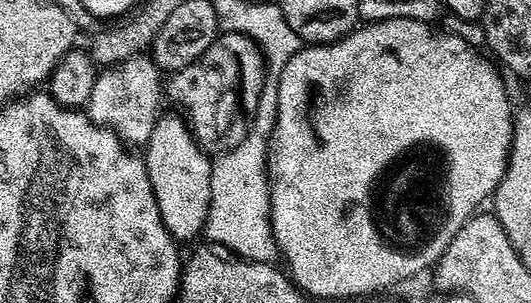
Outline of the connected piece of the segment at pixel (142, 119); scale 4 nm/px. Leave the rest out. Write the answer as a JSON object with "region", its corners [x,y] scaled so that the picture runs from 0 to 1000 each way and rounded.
{"region":[[[275,172],[217,218],[198,221],[173,277],[173,317],[158,353],[160,373],[183,416],[203,422],[247,485],[266,485],[286,449],[286,422],[301,386],[298,347],[305,337],[305,297],[309,310],[305,257],[307,234],[298,228],[288,188]]]}

